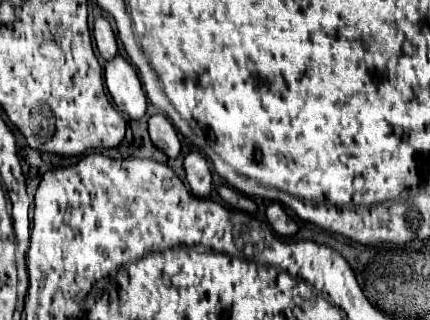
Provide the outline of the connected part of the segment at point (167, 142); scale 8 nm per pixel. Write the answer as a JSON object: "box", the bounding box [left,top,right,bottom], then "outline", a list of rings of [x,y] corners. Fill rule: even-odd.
{"box":[148,115,180,157],"outline":[[[152,115],[148,119],[148,131],[150,131],[150,139],[152,143],[162,149],[168,157],[178,157],[180,153],[180,141],[178,141],[178,135],[176,135],[176,129],[174,125],[170,123],[168,117],[164,115]]]}

